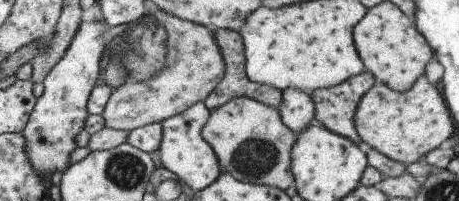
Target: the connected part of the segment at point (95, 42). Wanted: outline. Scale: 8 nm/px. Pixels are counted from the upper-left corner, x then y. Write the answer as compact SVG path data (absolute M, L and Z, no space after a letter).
M81 21L63 57L48 71L42 81L44 91L36 99L28 123L21 132L26 143L24 155L36 173L49 175L56 171L64 172L69 167L69 153L78 147L75 138L83 130L88 115L87 100L98 79L98 63L107 46L103 31L104 24L100 21Z

